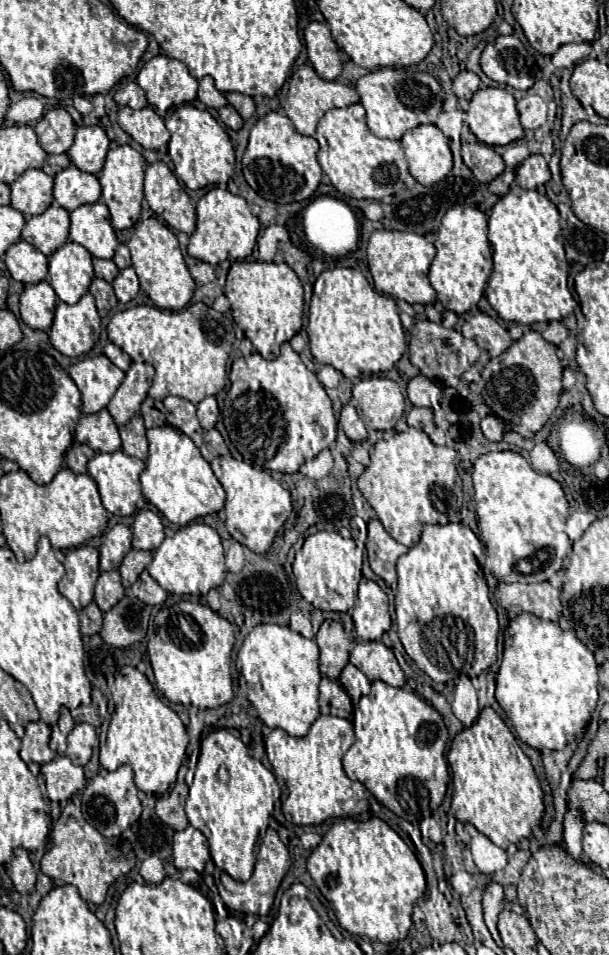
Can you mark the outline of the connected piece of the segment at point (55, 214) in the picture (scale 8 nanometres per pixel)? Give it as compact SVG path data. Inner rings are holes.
M56 201L36 217L30 217L22 229L22 239L40 249L46 257L50 257L58 247L62 247L68 239L70 217L68 211L62 209Z

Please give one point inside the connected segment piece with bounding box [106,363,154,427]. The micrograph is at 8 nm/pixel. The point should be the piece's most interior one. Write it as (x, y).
(126, 402)

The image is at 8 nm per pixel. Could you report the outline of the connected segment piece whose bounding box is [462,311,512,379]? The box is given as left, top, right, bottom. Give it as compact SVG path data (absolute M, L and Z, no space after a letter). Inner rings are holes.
M476 311L474 315L466 317L466 321L462 325L462 335L468 339L474 339L482 351L478 363L472 367L470 373L462 375L462 379L470 379L472 373L476 377L492 357L498 357L512 345L508 331L496 319L488 317L482 311Z

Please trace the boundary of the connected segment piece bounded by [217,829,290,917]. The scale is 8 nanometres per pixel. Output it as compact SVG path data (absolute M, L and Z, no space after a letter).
M268 829L266 837L262 839L260 843L260 849L258 849L258 857L256 857L256 867L254 867L254 873L250 877L248 883L238 883L234 881L227 873L223 872L219 878L218 891L226 907L230 911L238 911L238 913L254 913L254 915L260 915L260 917L266 917L272 903L274 903L274 895L276 895L276 889L282 881L282 877L286 875L286 871L290 869L290 855L288 855L288 849L286 845L278 839L278 833L274 829Z

